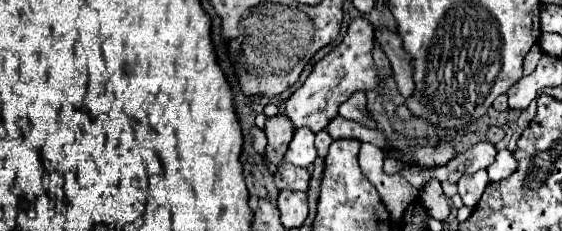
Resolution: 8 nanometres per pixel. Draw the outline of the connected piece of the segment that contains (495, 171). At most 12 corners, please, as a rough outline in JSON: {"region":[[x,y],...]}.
{"region":[[497,153],[495,163],[487,167],[491,181],[511,175],[517,163],[513,153]]}

